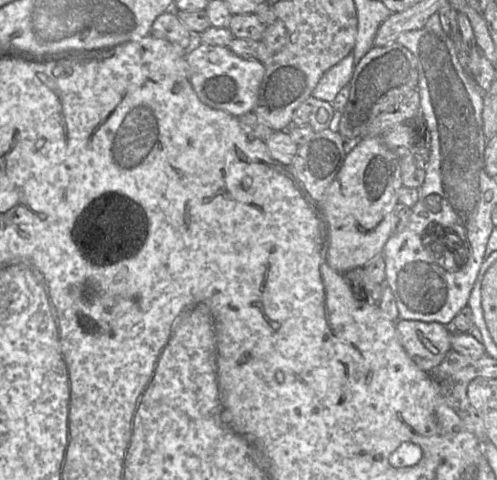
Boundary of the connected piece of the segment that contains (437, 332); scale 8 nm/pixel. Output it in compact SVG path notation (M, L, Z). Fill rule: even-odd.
M396 321L403 348L415 364L427 373L438 366L452 349L450 327L438 322Z

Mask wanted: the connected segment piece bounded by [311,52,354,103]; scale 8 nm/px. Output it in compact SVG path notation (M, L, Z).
M352 52L339 63L331 67L319 80L311 96L332 103L339 91L346 86L354 71L354 56Z

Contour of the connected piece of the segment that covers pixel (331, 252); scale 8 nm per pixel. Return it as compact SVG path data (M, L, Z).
M382 137L361 138L349 146L321 204L327 225L327 261L332 268L344 275L349 270L364 268L374 257L382 255L385 244L393 234L393 213L402 186L400 157L385 145Z

